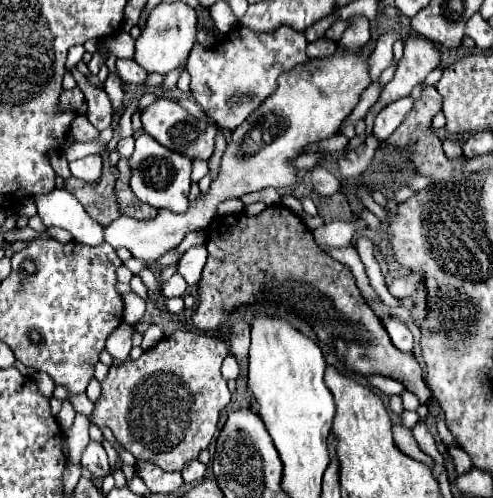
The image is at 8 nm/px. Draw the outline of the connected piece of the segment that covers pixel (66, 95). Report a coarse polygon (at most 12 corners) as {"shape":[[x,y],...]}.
{"shape":[[79,87],[63,91],[59,111],[77,113],[85,95]]}

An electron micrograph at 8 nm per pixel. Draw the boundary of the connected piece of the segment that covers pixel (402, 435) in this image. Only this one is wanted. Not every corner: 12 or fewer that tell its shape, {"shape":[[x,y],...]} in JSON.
{"shape":[[393,425],[401,453],[433,469],[433,459],[419,449],[411,429]]}

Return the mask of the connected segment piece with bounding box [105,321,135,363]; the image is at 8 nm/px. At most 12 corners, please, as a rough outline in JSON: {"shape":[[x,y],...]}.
{"shape":[[121,323],[107,339],[115,361],[125,361],[131,351],[133,325]]}

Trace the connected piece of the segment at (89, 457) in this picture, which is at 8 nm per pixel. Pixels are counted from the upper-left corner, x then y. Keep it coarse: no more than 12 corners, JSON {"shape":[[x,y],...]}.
{"shape":[[89,443],[81,465],[93,477],[111,473],[101,443]]}

